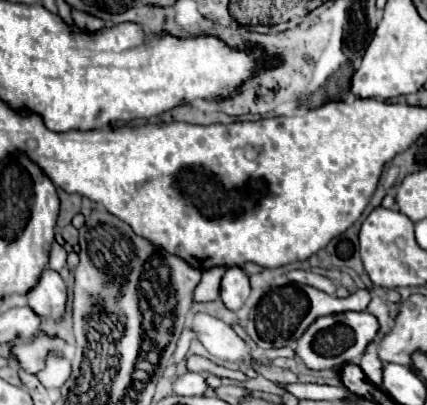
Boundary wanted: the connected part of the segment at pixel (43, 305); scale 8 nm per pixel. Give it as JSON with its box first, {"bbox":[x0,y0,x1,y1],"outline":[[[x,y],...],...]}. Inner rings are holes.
{"bbox":[27,270,67,322],"outline":[[[45,270],[39,284],[27,294],[27,300],[37,316],[59,322],[67,306],[67,286],[55,270]]]}

